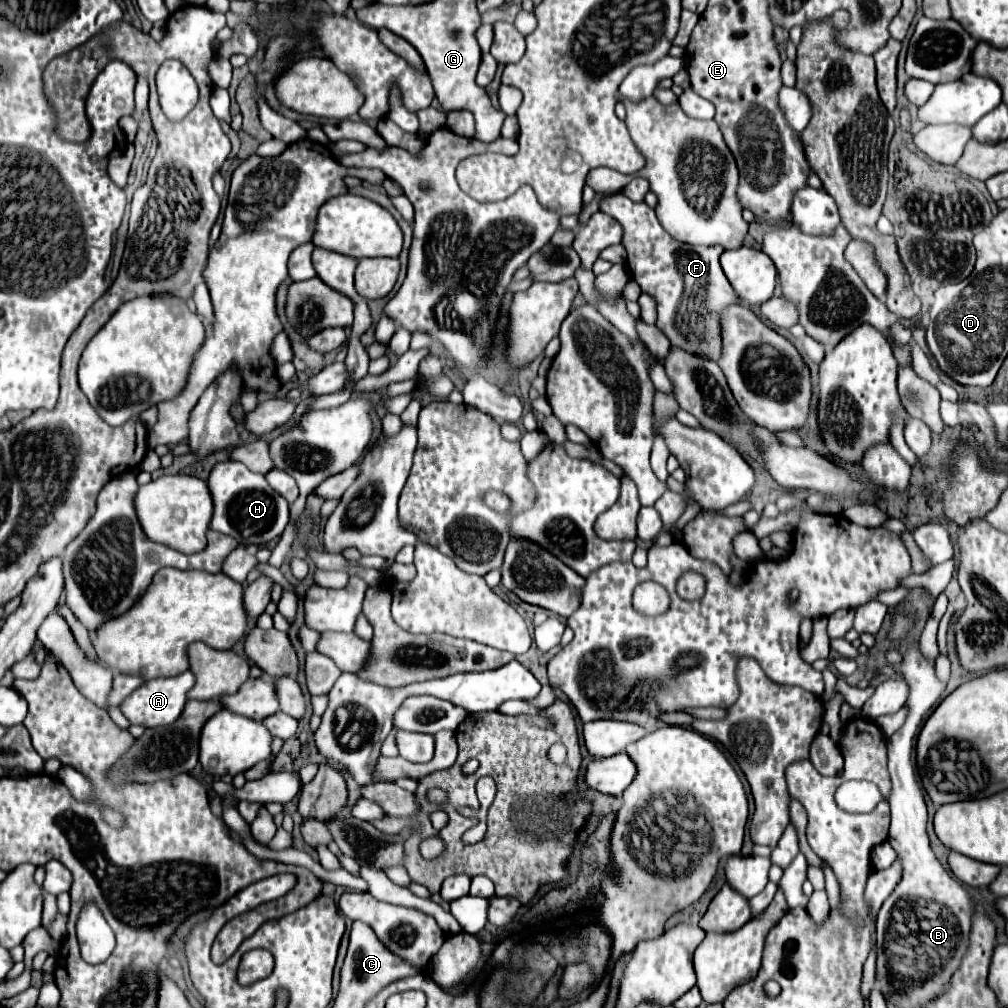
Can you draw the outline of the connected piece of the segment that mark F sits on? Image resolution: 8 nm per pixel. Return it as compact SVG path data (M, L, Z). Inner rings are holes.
M623 193L603 199L599 211L615 217L623 225L627 267L639 287L657 299L657 329L665 333L671 345L719 361L723 349L723 339L719 337L719 313L727 305L741 303L719 265L723 247L691 247L675 241L657 221L655 209L643 201L635 203Z

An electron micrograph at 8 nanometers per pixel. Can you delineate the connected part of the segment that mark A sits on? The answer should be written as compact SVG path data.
M185 671L175 677L145 681L139 689L135 689L135 693L131 693L131 697L127 697L127 701L123 701L123 705L119 705L119 709L131 725L141 725L141 727L171 725L181 715L187 703L187 691L193 687L193 683L195 683L195 677L191 671Z

